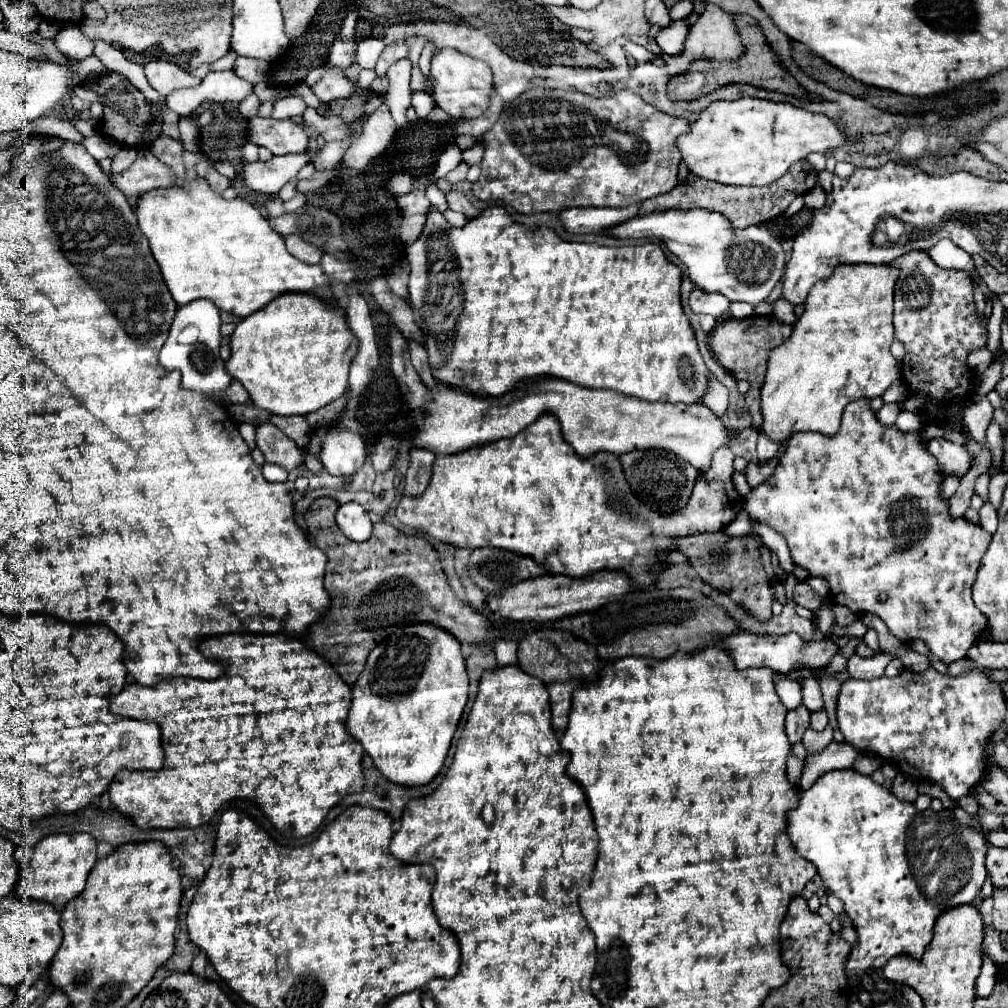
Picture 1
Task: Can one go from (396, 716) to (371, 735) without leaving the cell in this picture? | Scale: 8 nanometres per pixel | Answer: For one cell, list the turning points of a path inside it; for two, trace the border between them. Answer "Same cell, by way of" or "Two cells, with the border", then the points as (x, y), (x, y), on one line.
Same cell, by way of (392, 735)

